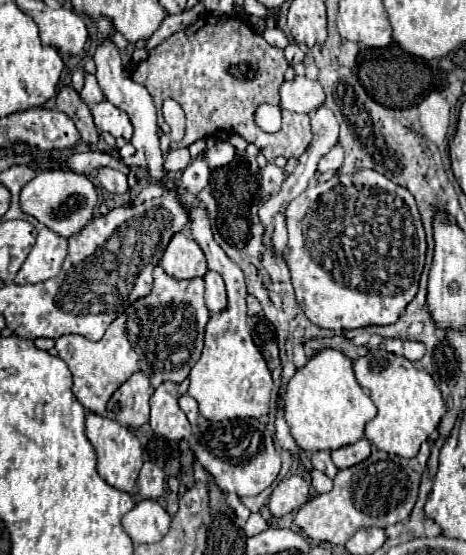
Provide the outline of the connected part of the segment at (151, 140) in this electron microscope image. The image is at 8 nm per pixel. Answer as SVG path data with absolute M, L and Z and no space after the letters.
M99 17L97 21L97 49L95 49L95 63L97 63L97 81L99 81L99 87L103 89L105 97L109 103L117 105L119 109L123 109L131 123L133 123L133 147L137 149L137 153L129 159L129 165L139 165L143 169L147 169L147 173L153 177L153 179L159 179L163 181L165 177L165 169L163 169L163 153L159 149L159 137L157 137L157 111L155 111L155 105L153 105L153 99L149 97L147 89L133 83L129 75L125 75L125 69L123 69L123 63L121 63L121 57L119 57L119 51L113 43L113 33L115 33L115 27L111 23L109 17Z

